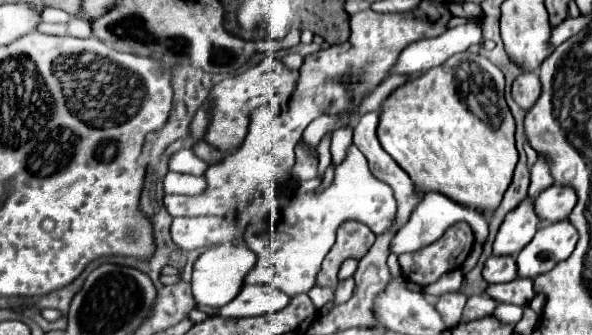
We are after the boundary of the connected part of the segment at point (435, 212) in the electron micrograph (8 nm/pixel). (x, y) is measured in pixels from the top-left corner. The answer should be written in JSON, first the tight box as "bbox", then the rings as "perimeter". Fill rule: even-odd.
{"bbox":[389,192,487,254],"perimeter":[[[429,192],[419,204],[417,208],[411,212],[411,218],[407,220],[407,224],[403,228],[397,230],[397,234],[393,236],[391,244],[389,244],[389,250],[391,254],[405,254],[405,252],[413,252],[413,250],[419,250],[423,246],[429,246],[431,242],[435,242],[449,226],[453,226],[455,222],[467,222],[471,228],[473,228],[473,234],[475,234],[475,242],[477,244],[485,244],[487,240],[487,218],[481,216],[481,212],[475,212],[471,208],[465,208],[453,200],[449,200],[447,196],[439,194],[439,192]]]}

